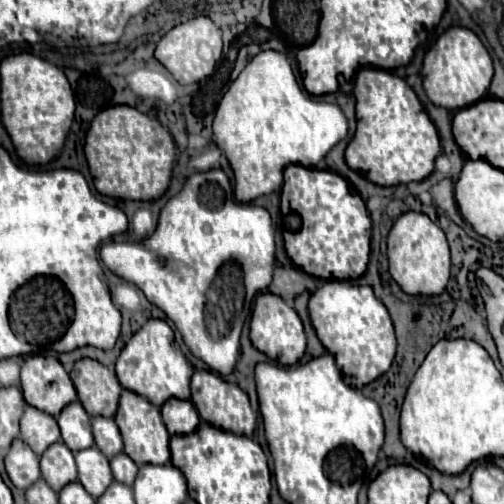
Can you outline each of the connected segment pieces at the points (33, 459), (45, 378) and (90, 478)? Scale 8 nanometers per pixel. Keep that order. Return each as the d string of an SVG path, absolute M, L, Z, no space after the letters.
M18 438L12 442L12 446L4 458L6 472L16 488L30 488L30 484L34 484L34 480L40 478L38 462L40 462L40 458L32 452L32 448Z
M28 356L22 364L20 378L24 400L54 418L78 400L68 372L54 356Z
M86 448L76 452L76 464L78 464L78 480L94 496L102 496L102 492L114 482L114 476L110 472L108 458L98 452L98 448Z

